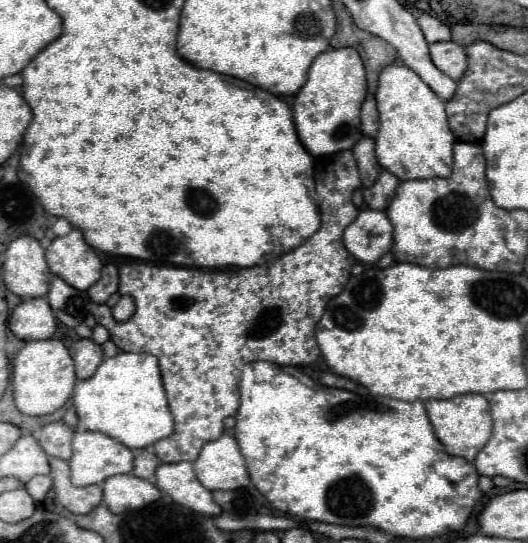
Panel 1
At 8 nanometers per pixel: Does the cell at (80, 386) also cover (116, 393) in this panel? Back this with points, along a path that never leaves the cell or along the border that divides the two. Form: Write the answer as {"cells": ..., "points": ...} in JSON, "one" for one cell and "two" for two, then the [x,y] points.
{"cells":"one","points":[[87,399]]}

